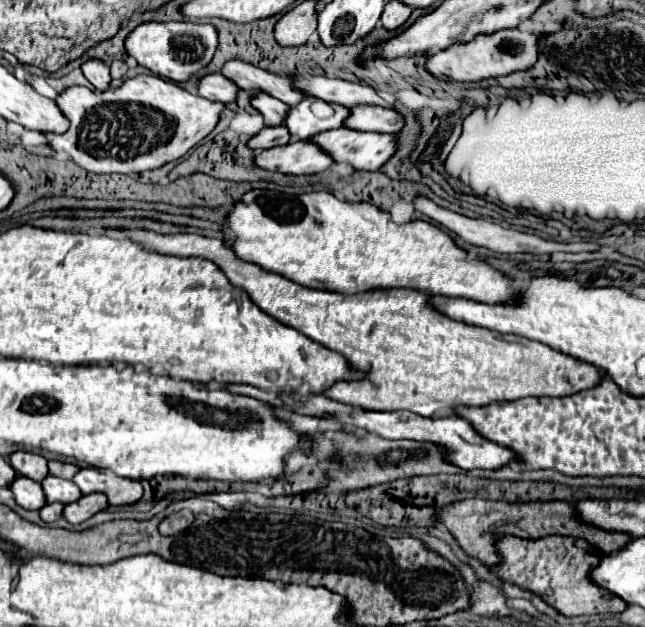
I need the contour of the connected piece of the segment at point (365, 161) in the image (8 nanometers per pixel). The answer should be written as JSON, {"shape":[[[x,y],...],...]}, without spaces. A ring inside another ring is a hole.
{"shape":[[[332,129],[312,137],[336,163],[350,163],[354,169],[376,171],[398,149],[396,135],[390,133],[364,133],[354,129]]]}

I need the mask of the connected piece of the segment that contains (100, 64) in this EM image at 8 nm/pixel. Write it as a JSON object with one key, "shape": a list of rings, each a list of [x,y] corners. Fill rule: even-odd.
{"shape":[[[88,59],[84,65],[82,65],[82,73],[84,77],[98,89],[98,91],[104,91],[108,89],[112,77],[110,77],[110,71],[108,71],[108,65],[102,61],[102,59]]]}

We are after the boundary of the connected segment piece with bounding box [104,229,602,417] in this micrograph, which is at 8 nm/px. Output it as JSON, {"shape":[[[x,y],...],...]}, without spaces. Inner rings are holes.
{"shape":[[[104,229],[104,231],[118,231],[124,237],[152,247],[154,251],[162,255],[178,255],[178,257],[202,257],[220,267],[220,271],[228,277],[228,281],[246,291],[250,299],[270,317],[276,321],[294,327],[302,335],[314,339],[316,343],[342,353],[348,361],[348,365],[354,371],[364,373],[362,379],[350,379],[350,381],[336,381],[332,387],[324,391],[326,397],[374,411],[398,411],[406,409],[422,417],[440,417],[448,413],[454,407],[460,405],[488,405],[492,401],[512,401],[528,395],[550,395],[550,397],[562,397],[566,393],[576,393],[588,387],[594,387],[602,379],[602,371],[594,365],[582,363],[574,357],[568,357],[564,353],[558,353],[550,349],[548,345],[542,345],[538,341],[530,341],[520,335],[504,335],[496,333],[484,327],[466,325],[460,321],[452,321],[446,315],[432,309],[426,301],[426,295],[420,291],[410,289],[374,289],[374,291],[362,291],[354,295],[342,295],[334,291],[324,289],[310,289],[304,285],[298,285],[282,275],[268,273],[260,269],[258,265],[246,263],[238,259],[222,239],[210,239],[196,233],[176,233],[176,235],[164,235],[148,229]]]}

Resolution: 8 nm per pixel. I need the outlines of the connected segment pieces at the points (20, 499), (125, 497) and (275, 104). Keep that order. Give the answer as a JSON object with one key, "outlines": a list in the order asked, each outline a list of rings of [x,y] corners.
{"outlines":[[[[18,475],[10,485],[8,489],[14,493],[14,499],[20,507],[24,509],[40,509],[42,505],[46,505],[46,497],[42,493],[42,487],[40,483],[36,481],[30,481],[28,477],[24,475]]],[[[82,467],[74,477],[72,483],[78,485],[82,495],[88,493],[104,493],[108,497],[110,505],[126,505],[134,503],[142,497],[142,485],[140,481],[118,477],[108,471],[100,471],[94,467]]],[[[260,93],[252,99],[252,105],[262,113],[264,117],[264,123],[268,127],[276,127],[276,125],[282,125],[284,119],[286,119],[286,113],[290,111],[290,107],[266,93]]]]}

